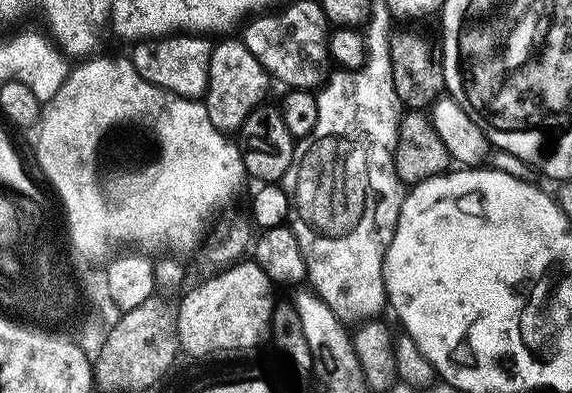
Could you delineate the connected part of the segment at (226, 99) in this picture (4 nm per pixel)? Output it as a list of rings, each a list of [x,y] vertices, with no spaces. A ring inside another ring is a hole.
[[[225,36],[220,43],[214,45],[209,65],[209,79],[203,95],[207,108],[207,116],[211,116],[211,124],[222,132],[240,131],[241,125],[251,116],[251,112],[266,101],[265,93],[269,90],[271,75],[265,71],[263,64],[251,56],[244,41],[240,37]]]

